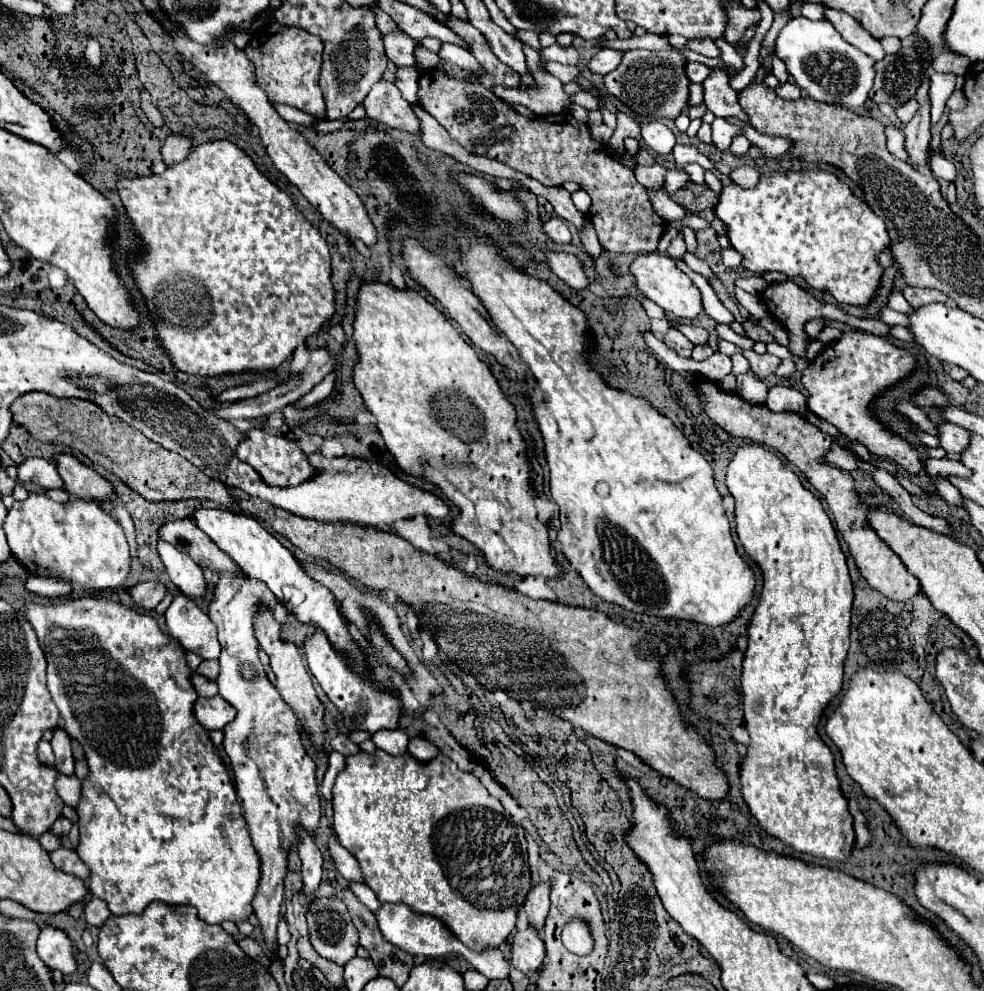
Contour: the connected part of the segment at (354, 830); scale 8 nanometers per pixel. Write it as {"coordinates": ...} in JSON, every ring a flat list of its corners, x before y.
{"coordinates":[[360,750,358,754,352,754,346,758,346,768,338,774,336,784,332,788,332,796,334,796,332,798,332,804,334,804,332,830,334,830,336,838,340,840,340,846,346,848,348,852,352,852,352,856,356,856,360,870,364,872,366,884,374,890,374,894,378,896,380,902,406,904,416,914,428,914,428,916,438,918,440,922,444,922,444,926,458,940,462,940,464,946,468,946,470,950,476,950,476,952,484,952,488,948,500,948,508,940,508,936,516,928,518,908,524,904,524,898,532,888,524,828,512,820,510,812,500,804,500,800,490,796,490,792,480,784,480,780,474,774,460,770,456,766,456,762,452,762,450,758,446,758,442,754,438,754,436,758,432,758,428,762,420,762,418,758,414,758,408,752,402,756,390,756,384,750,376,750,372,754]]}

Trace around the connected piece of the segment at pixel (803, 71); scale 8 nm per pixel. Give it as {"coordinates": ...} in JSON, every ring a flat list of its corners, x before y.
{"coordinates":[[802,16,792,18,778,34,774,52,784,60,796,86,800,86,812,100,826,102,826,104,840,104,846,108,860,108,868,100,868,92,870,92,872,82,874,82,874,60,870,56,866,56,864,52,860,52,858,48,854,48,852,44,844,42,830,20,822,18,822,20,812,22,812,20,802,18]]}

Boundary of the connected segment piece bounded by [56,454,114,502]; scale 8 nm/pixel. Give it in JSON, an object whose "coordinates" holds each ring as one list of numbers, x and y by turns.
{"coordinates":[[60,454,56,460,56,466,58,466,58,474,64,480,64,490,72,496,78,496,84,500,108,502,110,496,114,494,114,488,108,480,98,476,88,466,80,464,70,454]]}

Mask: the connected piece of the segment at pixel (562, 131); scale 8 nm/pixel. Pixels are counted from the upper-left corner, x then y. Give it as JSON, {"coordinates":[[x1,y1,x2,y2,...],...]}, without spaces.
{"coordinates":[[448,14,446,26,468,44,468,52,478,60,480,70,466,70,478,74,478,82,460,82,440,70,434,70,434,74,422,74,418,80,420,106,446,128,452,140,470,152,494,158,544,186,560,186,568,180,576,182,592,198,588,218,592,220,604,250,618,254,656,252,666,222,652,210,648,192,636,182,634,170,616,162,608,148,590,136,588,124,574,120,570,114,532,118,510,108,508,102,494,94,492,86,518,88,522,86,520,74,512,72,512,68,500,64,500,60,492,56,480,30,468,24,468,20]]}

